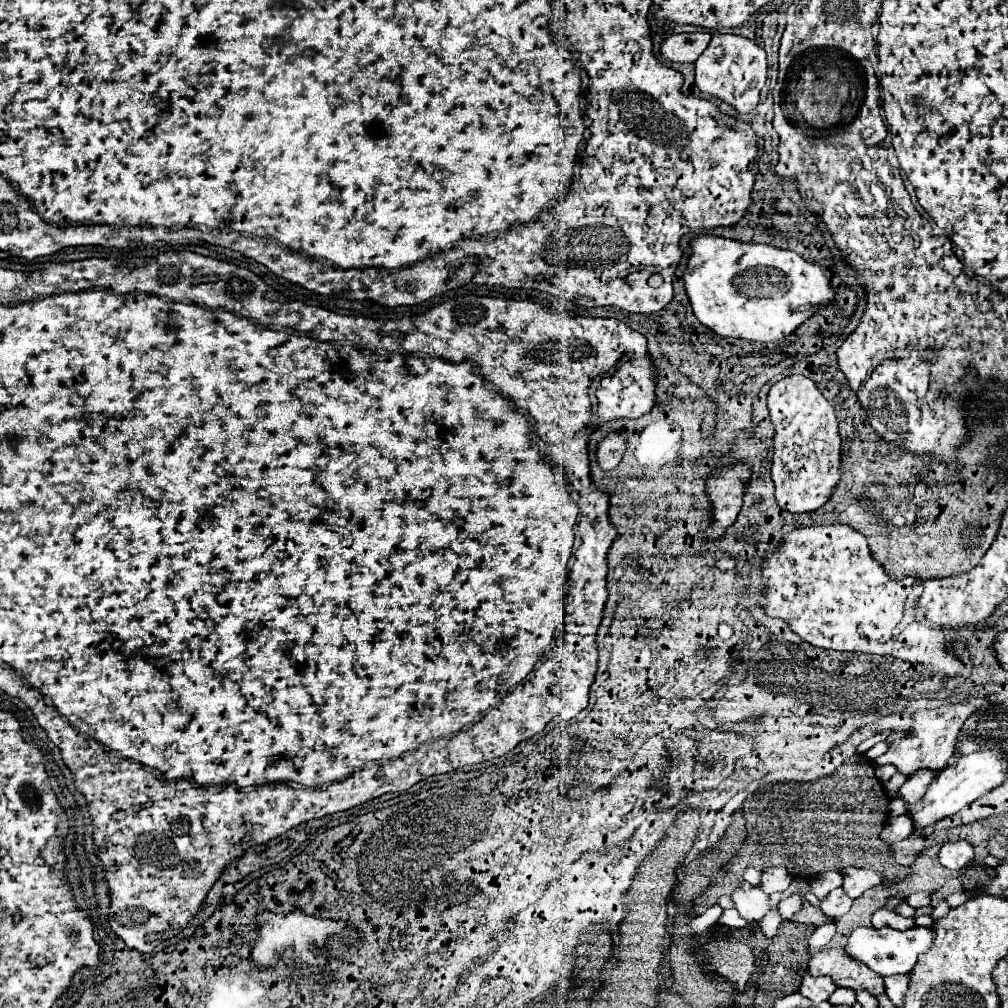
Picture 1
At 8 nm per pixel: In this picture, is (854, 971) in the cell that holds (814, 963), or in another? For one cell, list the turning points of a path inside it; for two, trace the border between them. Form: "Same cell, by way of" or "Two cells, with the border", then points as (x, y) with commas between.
Same cell, by way of (834, 965)

